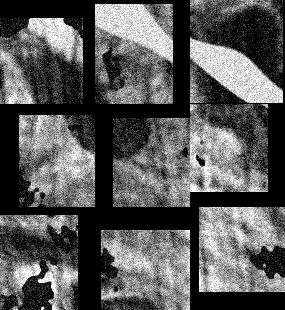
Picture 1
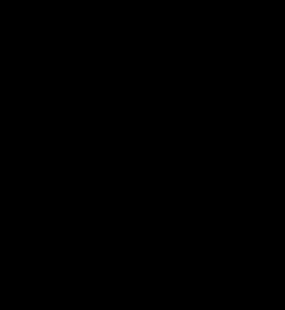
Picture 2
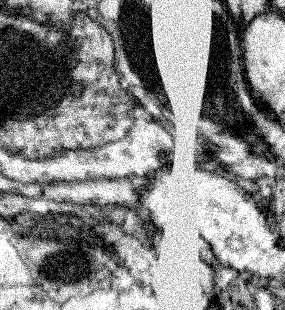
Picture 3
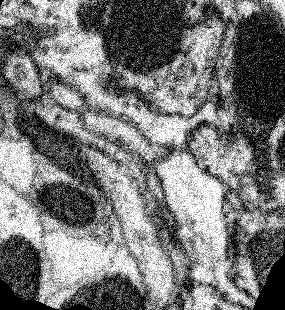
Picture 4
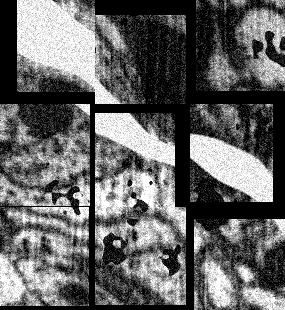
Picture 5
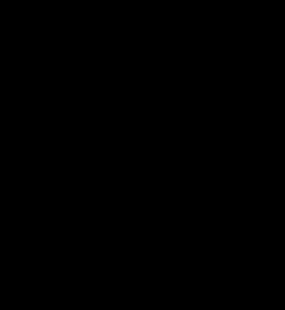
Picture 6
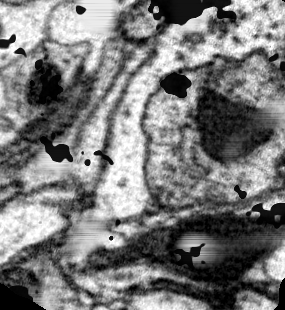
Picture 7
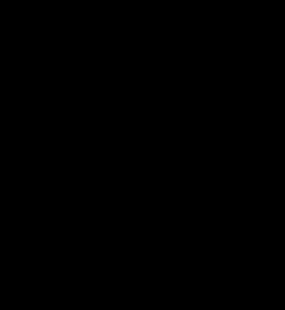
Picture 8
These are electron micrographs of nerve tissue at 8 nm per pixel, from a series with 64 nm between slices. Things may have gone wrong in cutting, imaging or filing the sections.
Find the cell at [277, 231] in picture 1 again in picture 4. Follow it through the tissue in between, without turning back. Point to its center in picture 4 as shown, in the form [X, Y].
[194, 198]

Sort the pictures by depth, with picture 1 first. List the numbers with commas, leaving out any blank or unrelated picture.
1, 4, 3, 7, 5

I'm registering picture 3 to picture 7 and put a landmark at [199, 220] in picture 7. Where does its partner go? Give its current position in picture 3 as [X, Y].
[136, 73]

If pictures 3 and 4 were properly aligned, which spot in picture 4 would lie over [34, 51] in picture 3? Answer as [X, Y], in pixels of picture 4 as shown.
[162, 6]

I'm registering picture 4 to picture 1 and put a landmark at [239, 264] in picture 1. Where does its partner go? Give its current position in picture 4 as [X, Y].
[163, 255]

